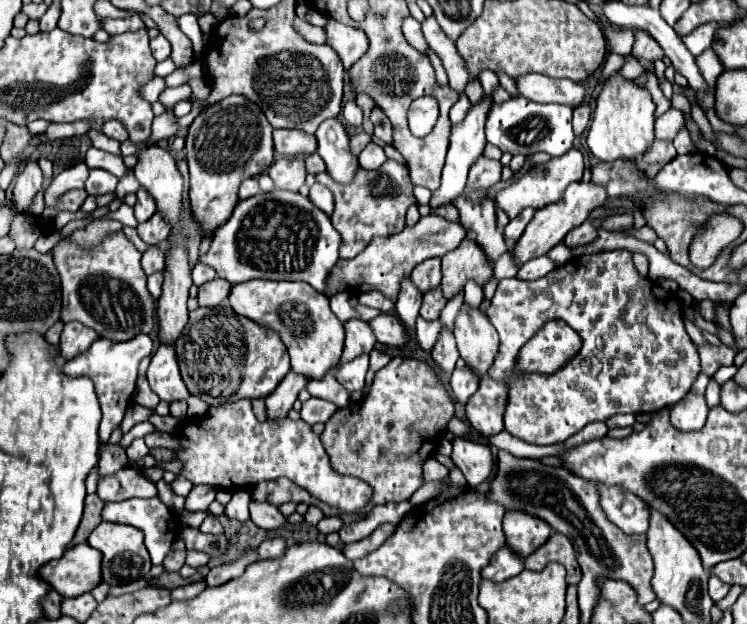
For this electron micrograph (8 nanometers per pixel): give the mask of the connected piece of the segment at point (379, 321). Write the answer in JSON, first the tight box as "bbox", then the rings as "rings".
{"bbox":[368,314,406,346],"rings":[[[380,314],[368,322],[376,340],[388,346],[402,346],[406,342],[406,330],[394,314]]]}

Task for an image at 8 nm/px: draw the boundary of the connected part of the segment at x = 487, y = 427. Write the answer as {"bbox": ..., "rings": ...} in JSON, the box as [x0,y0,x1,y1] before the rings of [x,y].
{"bbox":[466,376,506,436],"rings":[[[490,376],[482,378],[480,388],[466,404],[466,416],[476,432],[482,436],[494,436],[504,430],[502,414],[506,406],[506,384],[492,380]]]}

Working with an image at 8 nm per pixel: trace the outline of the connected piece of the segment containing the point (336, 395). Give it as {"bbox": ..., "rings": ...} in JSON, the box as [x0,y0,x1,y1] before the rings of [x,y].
{"bbox":[306,372,350,408],"rings":[[[328,372],[322,380],[308,380],[306,390],[308,390],[314,398],[328,400],[328,402],[336,404],[338,408],[350,404],[350,396],[348,396],[348,392],[338,384],[338,380],[334,378],[332,372]]]}

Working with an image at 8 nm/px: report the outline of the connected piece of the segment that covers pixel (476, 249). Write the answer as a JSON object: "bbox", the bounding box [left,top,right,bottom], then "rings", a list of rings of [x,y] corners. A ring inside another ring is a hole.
{"bbox":[442,238,492,300],"rings":[[[464,238],[462,244],[442,256],[442,292],[446,300],[452,300],[464,290],[468,280],[484,286],[492,278],[492,264],[486,260],[482,248],[474,240]]]}

